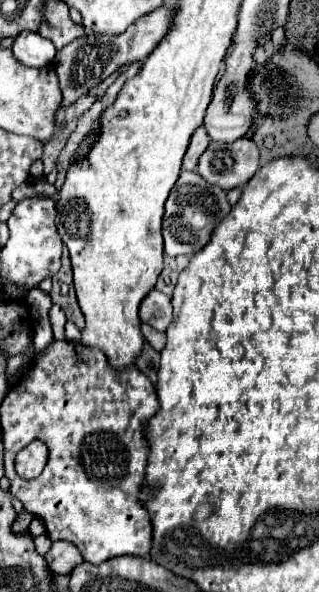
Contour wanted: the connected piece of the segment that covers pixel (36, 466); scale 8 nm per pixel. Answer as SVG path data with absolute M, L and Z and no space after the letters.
M33 441L17 455L17 473L23 479L35 479L47 461L47 447L41 441Z

